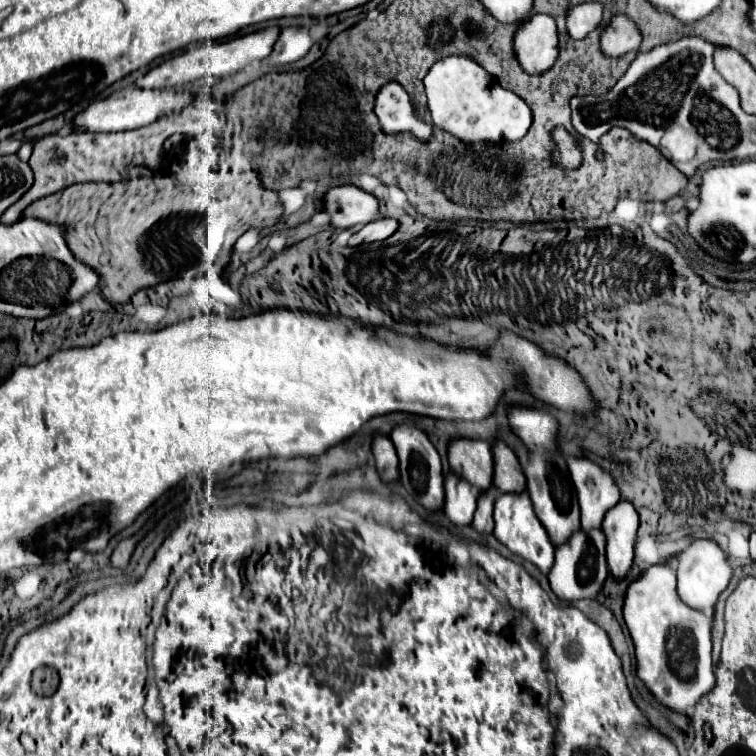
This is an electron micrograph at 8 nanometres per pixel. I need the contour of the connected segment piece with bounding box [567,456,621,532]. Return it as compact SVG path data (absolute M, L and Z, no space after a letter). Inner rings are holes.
M569 456L567 468L581 508L581 528L589 532L601 524L607 508L613 508L621 500L619 488L611 474L589 458Z

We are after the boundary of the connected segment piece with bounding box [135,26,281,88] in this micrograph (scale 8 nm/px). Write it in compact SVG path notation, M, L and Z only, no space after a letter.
M273 26L273 28L265 28L265 30L259 30L259 32L241 36L241 38L227 40L227 42L201 44L197 48L191 48L183 54L177 54L177 56L165 60L163 64L151 68L145 76L135 80L135 86L137 88L175 88L175 86L183 86L187 82L201 80L205 76L215 76L215 78L231 76L255 60L265 60L271 54L271 48L273 48L279 32L281 30L277 26Z

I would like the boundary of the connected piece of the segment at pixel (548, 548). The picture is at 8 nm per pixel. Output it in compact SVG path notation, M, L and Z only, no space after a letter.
M507 492L507 494L499 494L495 500L495 510L493 510L493 518L495 518L495 530L493 534L497 536L499 542L503 542L513 554L533 562L543 574L547 574L551 570L553 564L553 554L555 554L555 546L547 534L547 530L543 528L543 524L539 522L539 518L533 512L533 504L529 500L527 492Z

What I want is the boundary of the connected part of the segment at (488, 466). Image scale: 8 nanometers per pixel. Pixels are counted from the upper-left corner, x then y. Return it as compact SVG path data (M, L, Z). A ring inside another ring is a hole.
M453 438L447 446L449 466L455 474L467 478L477 490L489 488L493 472L493 454L487 440Z

